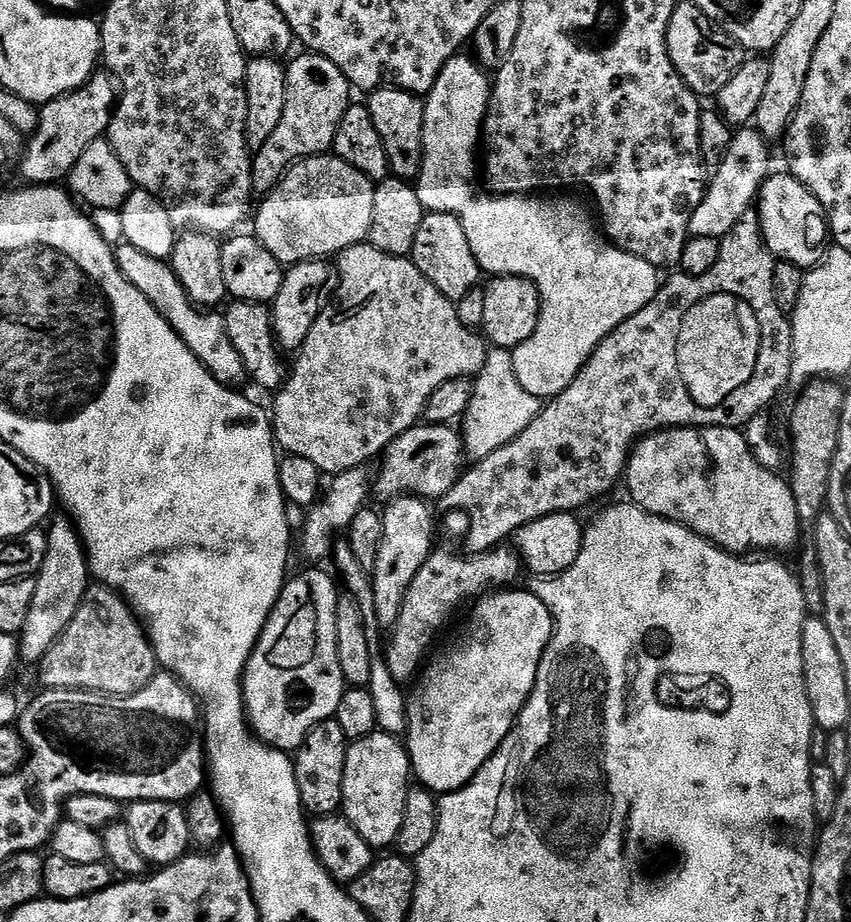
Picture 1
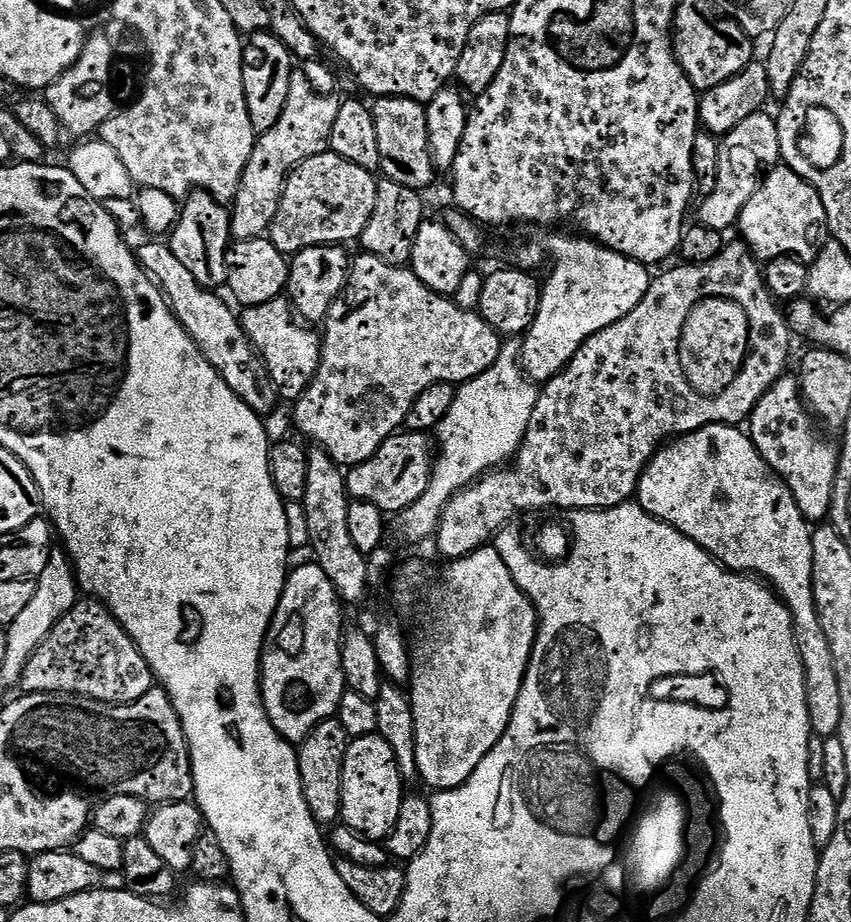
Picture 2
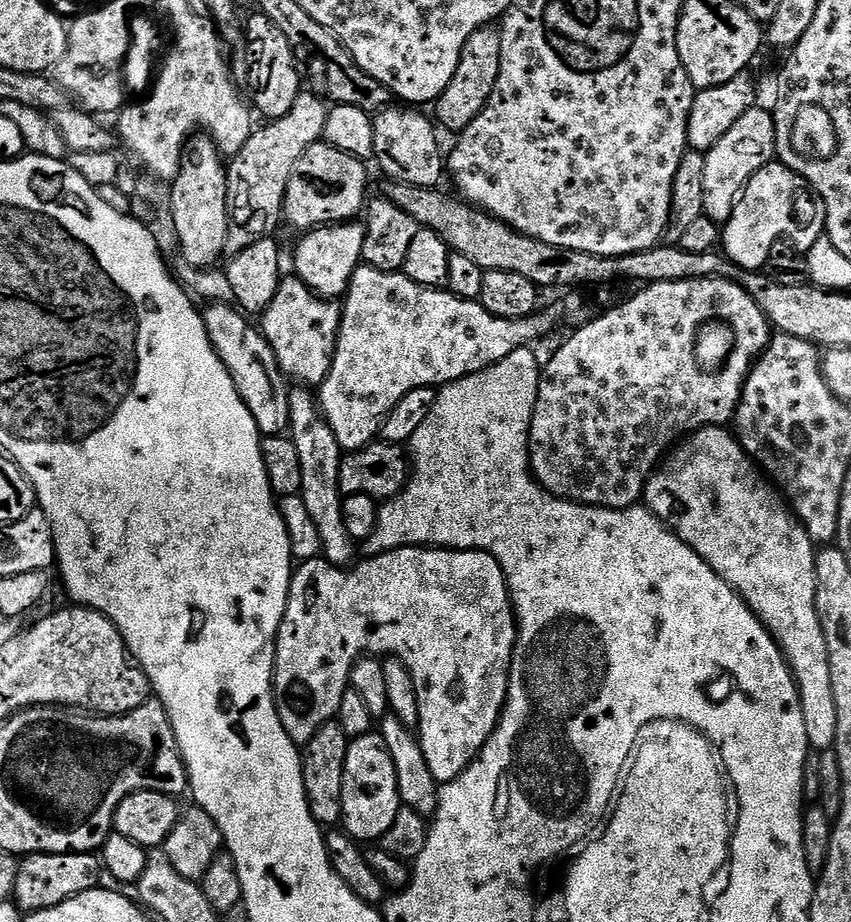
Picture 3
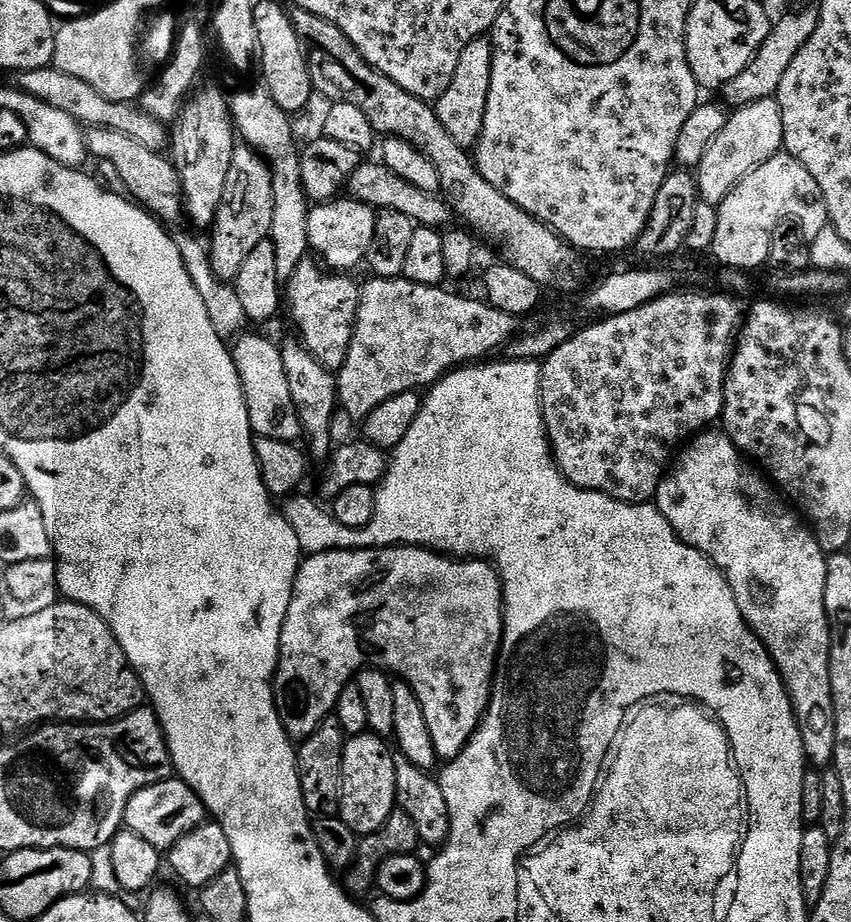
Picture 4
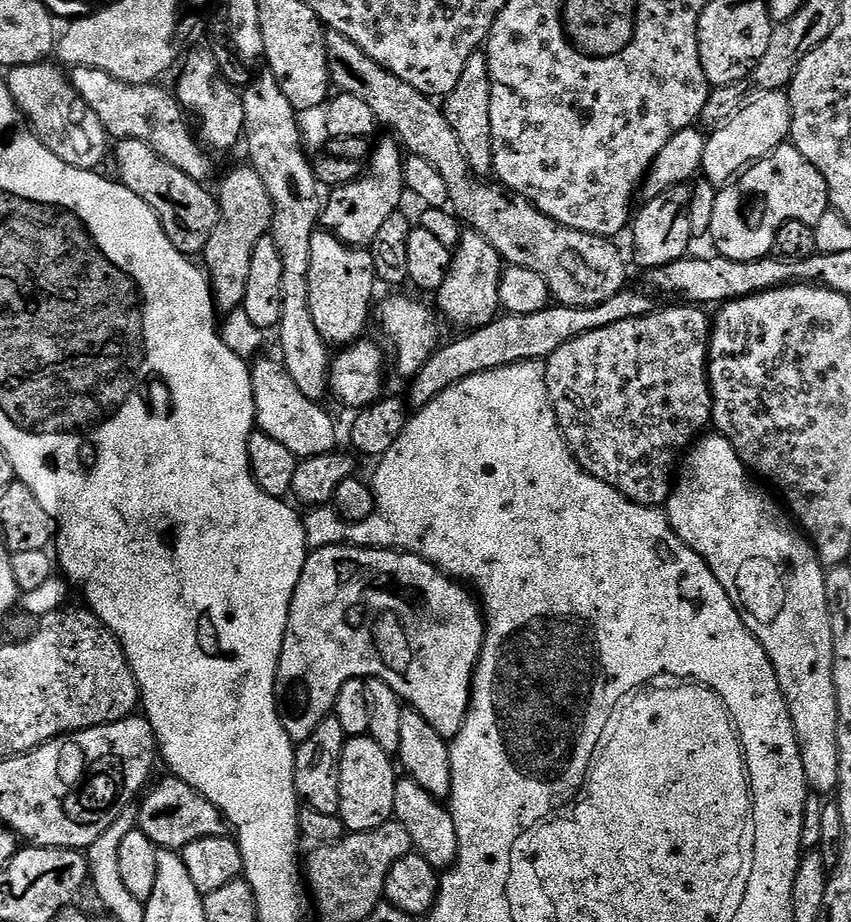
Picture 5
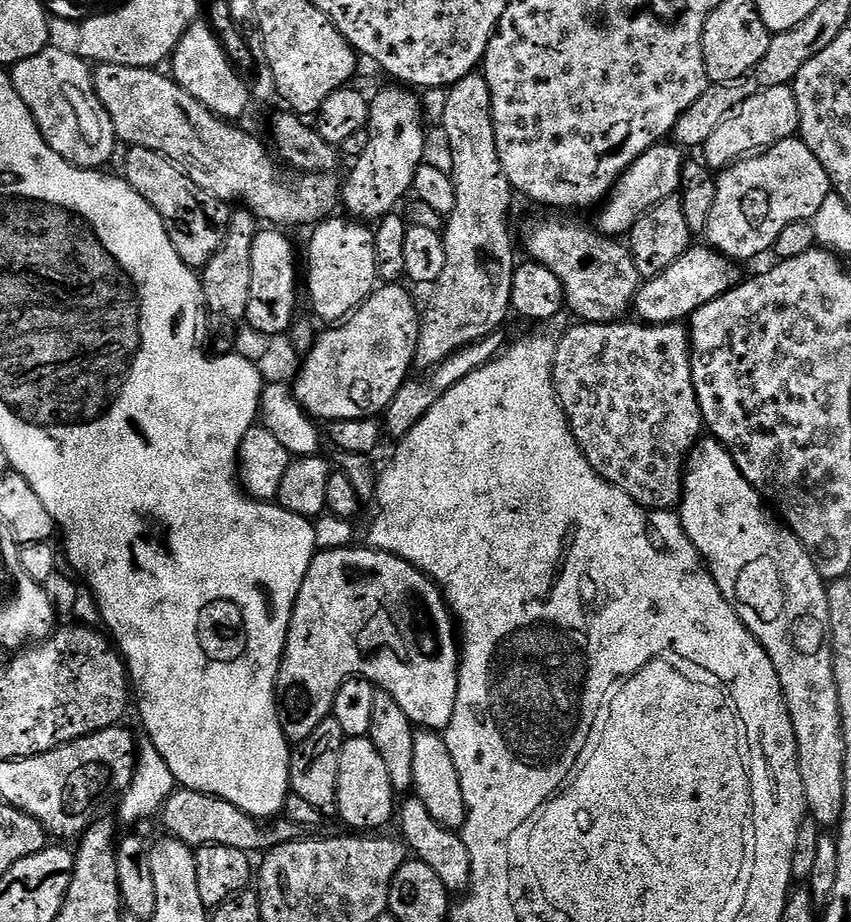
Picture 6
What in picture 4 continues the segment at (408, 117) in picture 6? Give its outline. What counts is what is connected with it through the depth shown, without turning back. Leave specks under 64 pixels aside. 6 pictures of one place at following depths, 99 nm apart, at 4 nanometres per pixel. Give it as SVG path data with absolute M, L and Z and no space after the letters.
M351 198L317 203L308 213L309 249L319 257L325 269L337 274L351 273L351 268L356 268L359 264L361 267L368 259L368 251L374 242L377 215L377 209Z

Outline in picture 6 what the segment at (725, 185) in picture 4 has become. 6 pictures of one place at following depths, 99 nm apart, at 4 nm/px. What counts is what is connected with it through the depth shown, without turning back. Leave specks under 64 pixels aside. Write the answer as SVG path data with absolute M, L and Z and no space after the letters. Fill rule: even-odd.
M787 84L770 86L753 91L730 114L718 122L714 134L704 143L702 149L703 163L713 170L723 170L741 158L759 154L773 148L778 142L793 139L800 130L798 98ZM704 155L704 156L703 156Z

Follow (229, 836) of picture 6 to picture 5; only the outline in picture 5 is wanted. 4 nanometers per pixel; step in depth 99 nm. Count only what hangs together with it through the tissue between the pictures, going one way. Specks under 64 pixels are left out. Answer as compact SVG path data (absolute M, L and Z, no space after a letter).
M168 774L165 777L165 780L157 779L139 801L140 806L138 804L138 830L146 834L157 849L182 850L190 846L190 842L225 835L226 821L216 806L177 776Z

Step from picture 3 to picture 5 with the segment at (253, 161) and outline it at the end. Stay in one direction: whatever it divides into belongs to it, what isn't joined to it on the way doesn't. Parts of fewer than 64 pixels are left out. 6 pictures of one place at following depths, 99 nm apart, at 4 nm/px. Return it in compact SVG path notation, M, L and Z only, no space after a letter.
M251 166L236 168L220 184L218 191L220 213L202 253L203 271L212 285L212 302L221 313L239 309L244 303L246 282L250 278L250 261L254 259L254 246L272 231L272 199L262 186L262 178Z

